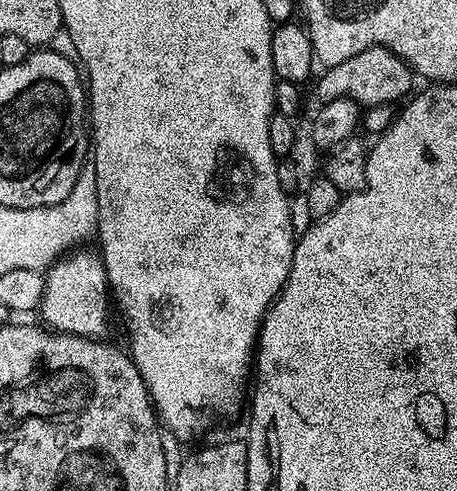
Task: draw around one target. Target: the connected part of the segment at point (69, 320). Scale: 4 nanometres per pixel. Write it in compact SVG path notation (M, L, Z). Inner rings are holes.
M80 246L63 255L44 278L44 293L38 309L43 323L53 332L69 332L72 336L85 336L91 340L107 337L110 289L104 260L99 251Z

